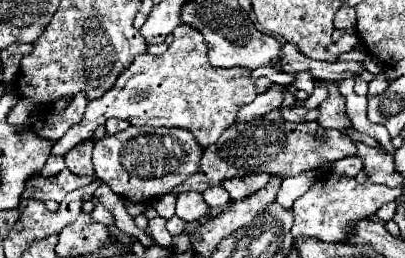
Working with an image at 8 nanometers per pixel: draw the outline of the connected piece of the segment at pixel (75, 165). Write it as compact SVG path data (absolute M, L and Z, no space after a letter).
M93 140L81 142L73 150L69 150L65 154L67 168L77 176L95 176L93 164L91 164L91 150L93 150Z

